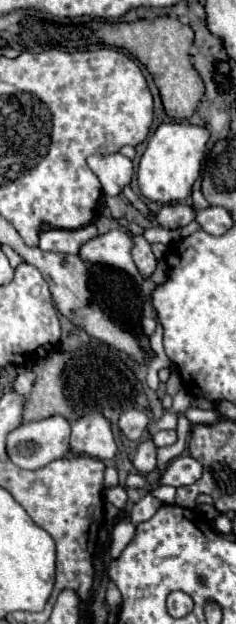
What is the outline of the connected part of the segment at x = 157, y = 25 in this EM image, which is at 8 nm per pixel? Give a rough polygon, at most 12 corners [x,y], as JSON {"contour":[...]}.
{"contour":[[172,17],[108,23],[160,89],[166,115],[188,119],[204,97],[190,63],[194,31]]}

